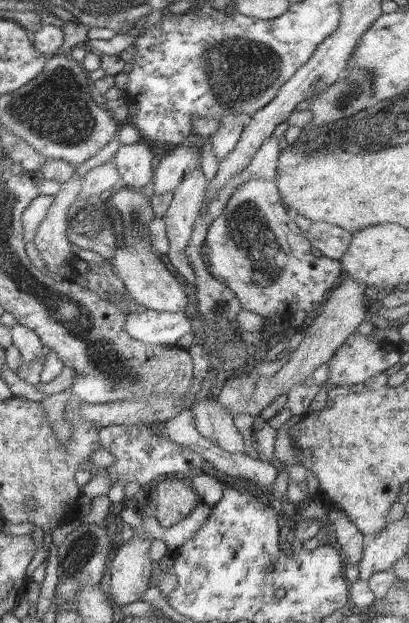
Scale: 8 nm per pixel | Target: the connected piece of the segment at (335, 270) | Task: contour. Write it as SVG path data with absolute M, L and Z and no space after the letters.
M258 177L249 178L233 190L222 212L208 227L201 254L208 270L235 293L242 309L263 318L279 317L287 321L299 311L311 317L318 313L328 293L340 284L345 273L340 260L315 257L311 247L305 233L289 218L277 184L271 178Z

